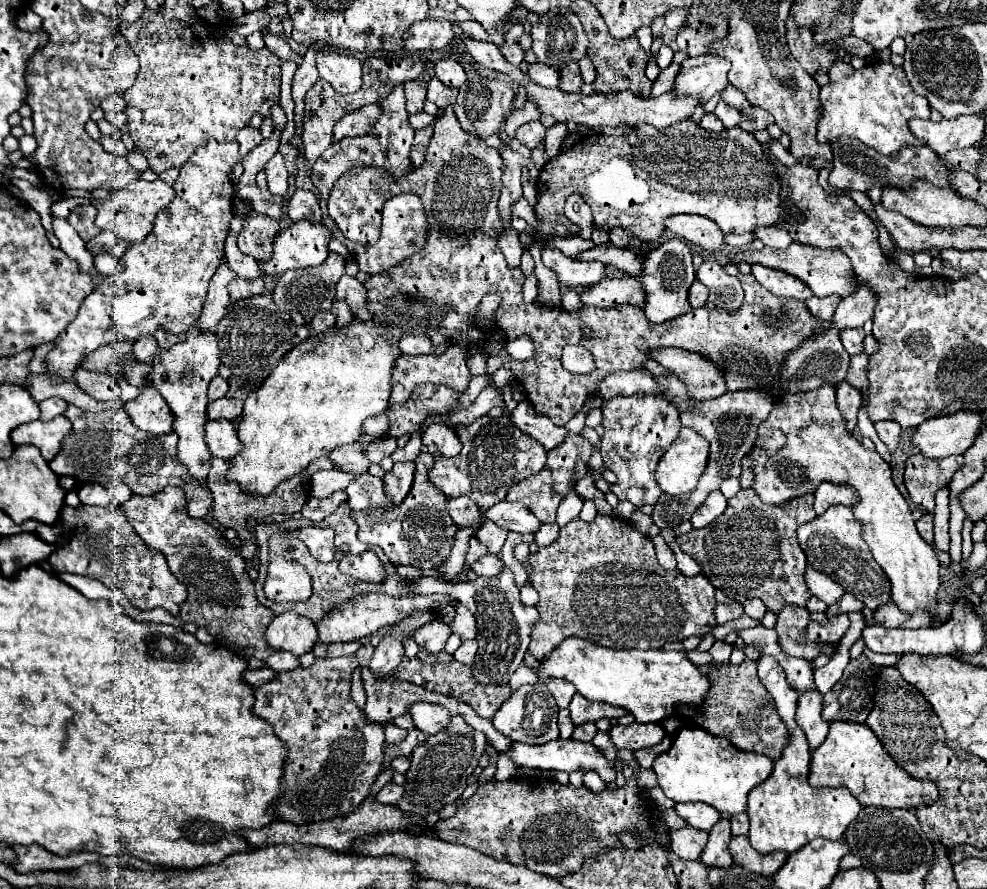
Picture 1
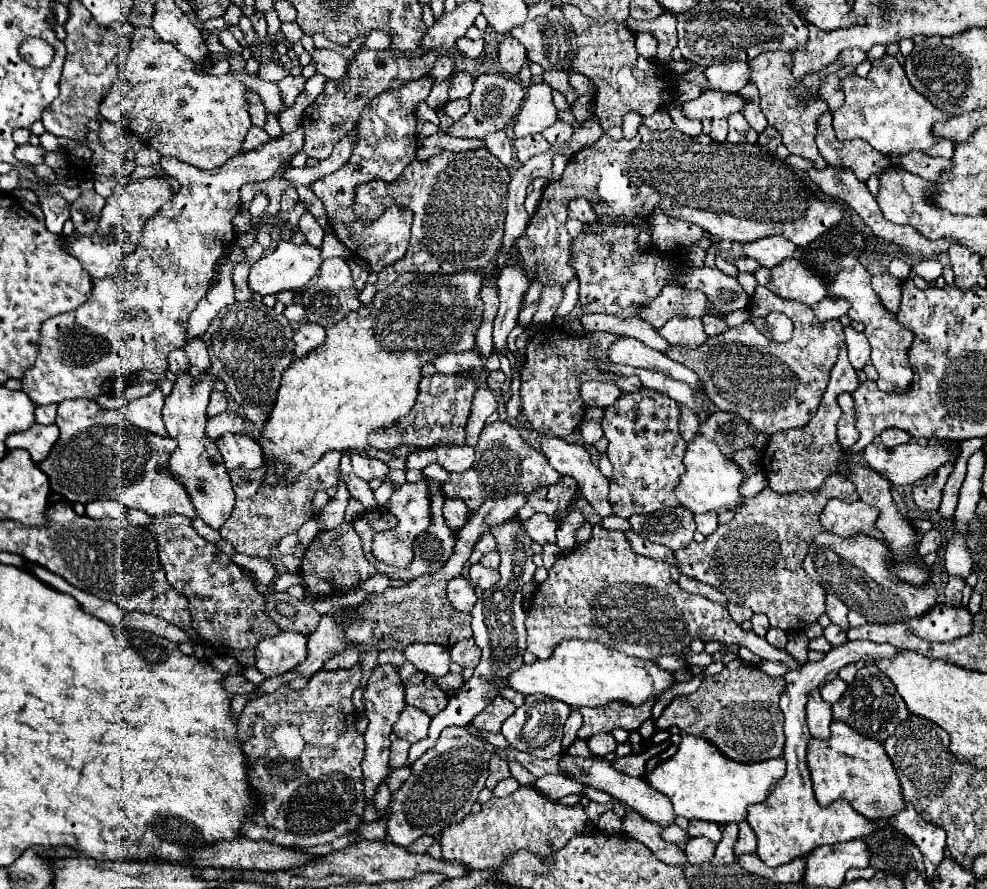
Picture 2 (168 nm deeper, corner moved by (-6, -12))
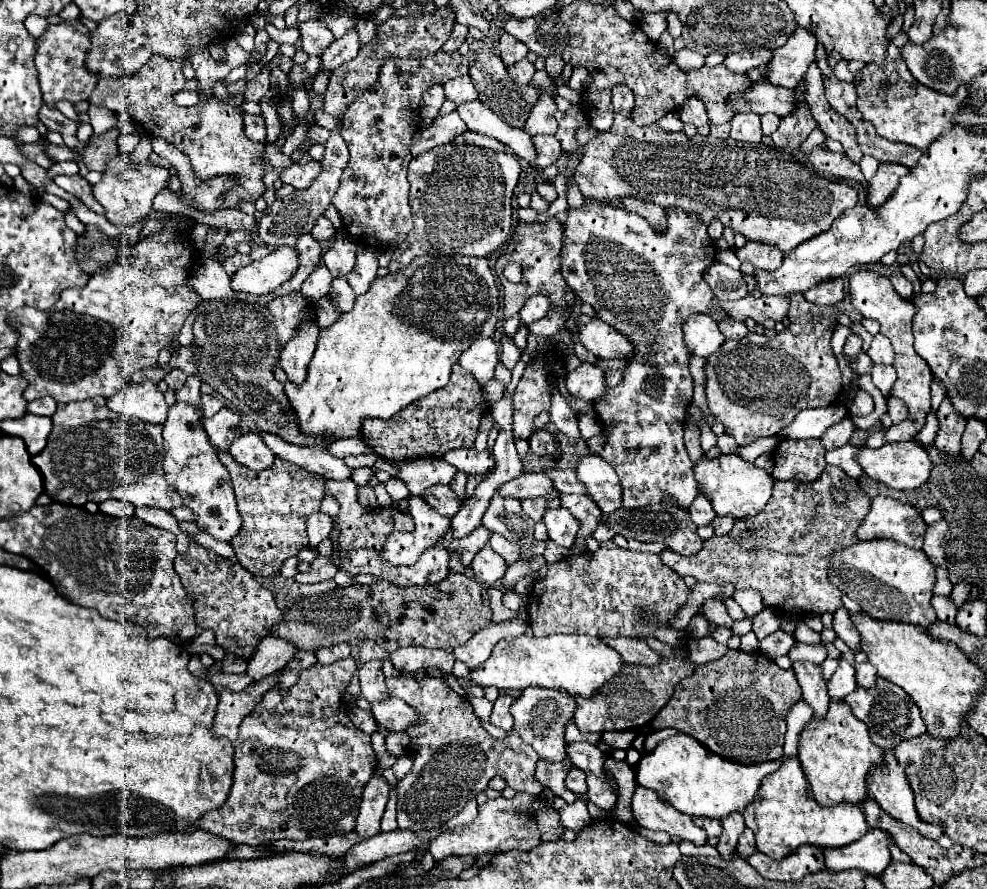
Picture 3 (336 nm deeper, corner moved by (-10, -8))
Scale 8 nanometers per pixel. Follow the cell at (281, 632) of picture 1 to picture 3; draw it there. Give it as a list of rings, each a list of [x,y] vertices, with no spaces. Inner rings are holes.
[[[268,635],[256,645],[254,655],[248,661],[246,673],[254,681],[260,681],[262,677],[266,677],[270,673],[280,671],[294,657],[294,653],[296,653],[294,643],[280,639],[280,637],[274,637],[274,635]]]

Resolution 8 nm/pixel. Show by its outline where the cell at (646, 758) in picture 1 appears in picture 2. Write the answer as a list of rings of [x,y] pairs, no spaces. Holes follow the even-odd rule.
[[[664,743],[650,745],[640,755],[626,755],[622,759],[614,759],[612,767],[616,771],[622,771],[624,775],[630,775],[630,777],[644,777],[644,773],[646,773],[646,761],[652,759],[652,757],[656,757],[662,751],[664,751]]]

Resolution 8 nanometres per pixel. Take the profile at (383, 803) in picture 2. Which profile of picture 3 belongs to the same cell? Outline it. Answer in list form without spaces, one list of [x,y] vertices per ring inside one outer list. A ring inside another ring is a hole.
[[[394,789],[390,791],[390,801],[388,801],[386,811],[384,811],[384,817],[380,821],[380,829],[382,831],[396,829],[396,791]]]

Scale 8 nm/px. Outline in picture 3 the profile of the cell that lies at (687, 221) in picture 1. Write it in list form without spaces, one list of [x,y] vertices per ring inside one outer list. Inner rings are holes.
[[[624,197],[622,199],[622,207],[626,211],[632,211],[632,213],[638,213],[640,217],[644,217],[654,227],[654,231],[658,231],[658,233],[666,231],[666,227],[668,227],[666,209],[662,209],[662,207],[654,205],[654,203],[640,201],[640,199],[632,199],[632,197]]]

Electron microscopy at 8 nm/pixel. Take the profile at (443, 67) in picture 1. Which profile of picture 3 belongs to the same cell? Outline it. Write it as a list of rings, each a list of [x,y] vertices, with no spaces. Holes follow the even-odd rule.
[[[460,75],[460,77],[456,77],[456,79],[446,81],[446,83],[444,83],[444,91],[446,91],[446,99],[454,101],[456,105],[478,99],[478,91],[474,89],[472,79],[470,79],[468,75]]]

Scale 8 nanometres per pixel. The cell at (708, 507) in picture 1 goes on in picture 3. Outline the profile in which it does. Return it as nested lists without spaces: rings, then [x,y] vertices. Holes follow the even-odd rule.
[[[698,495],[694,499],[694,503],[688,507],[688,513],[690,513],[690,519],[700,527],[700,525],[710,525],[716,517],[710,501],[706,501],[706,497]]]

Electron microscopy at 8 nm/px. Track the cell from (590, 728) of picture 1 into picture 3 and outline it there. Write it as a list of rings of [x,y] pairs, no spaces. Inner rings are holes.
[[[622,731],[622,733],[602,733],[602,741],[612,749],[628,749],[632,745],[634,731]]]

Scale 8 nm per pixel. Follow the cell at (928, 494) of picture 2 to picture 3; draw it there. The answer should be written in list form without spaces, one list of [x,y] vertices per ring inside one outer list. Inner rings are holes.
[[[946,399],[942,401],[936,415],[938,415],[938,433],[934,439],[934,447],[938,447],[938,451],[944,455],[954,457],[960,453],[960,437],[966,419],[958,417],[958,413],[954,413],[954,407]]]

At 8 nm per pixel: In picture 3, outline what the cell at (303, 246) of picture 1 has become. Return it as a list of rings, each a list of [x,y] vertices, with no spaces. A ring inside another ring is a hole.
[[[278,247],[260,261],[252,261],[250,265],[238,269],[230,287],[234,291],[264,295],[286,283],[296,273],[298,265],[298,251],[294,247]]]

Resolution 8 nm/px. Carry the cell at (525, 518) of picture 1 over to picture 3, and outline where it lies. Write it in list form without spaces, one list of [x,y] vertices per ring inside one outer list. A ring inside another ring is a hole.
[[[548,509],[542,517],[546,529],[548,529],[548,537],[556,543],[556,545],[564,545],[570,547],[575,542],[579,524],[567,509]]]

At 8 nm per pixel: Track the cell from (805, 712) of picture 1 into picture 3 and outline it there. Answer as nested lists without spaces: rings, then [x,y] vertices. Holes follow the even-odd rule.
[[[794,663],[794,673],[802,687],[802,699],[812,707],[816,717],[826,717],[830,695],[826,691],[826,681],[822,679],[820,665],[814,663]]]

